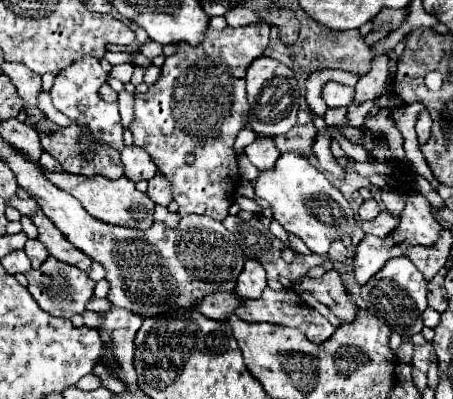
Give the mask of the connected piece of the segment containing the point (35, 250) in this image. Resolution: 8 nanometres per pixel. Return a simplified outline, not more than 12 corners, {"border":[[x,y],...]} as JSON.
{"border":[[39,240],[25,244],[29,256],[35,270],[47,260],[47,248]]}

